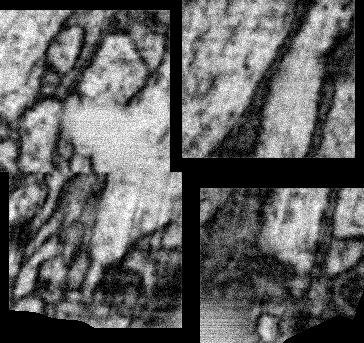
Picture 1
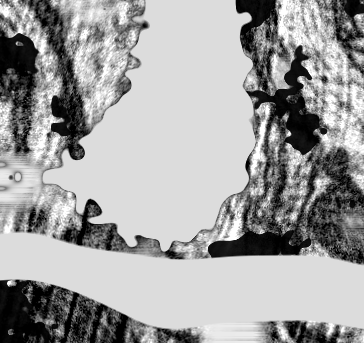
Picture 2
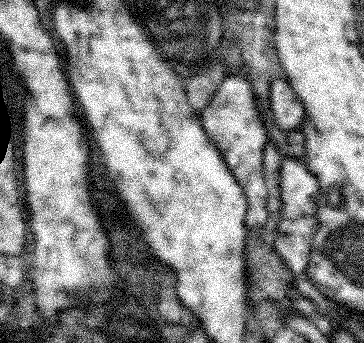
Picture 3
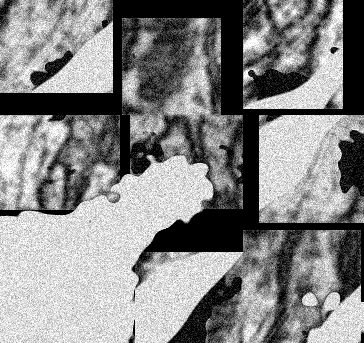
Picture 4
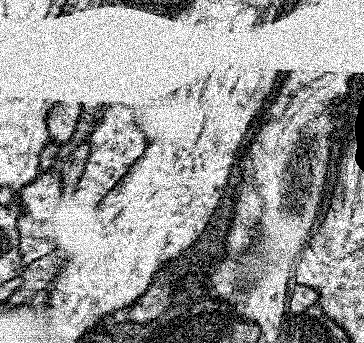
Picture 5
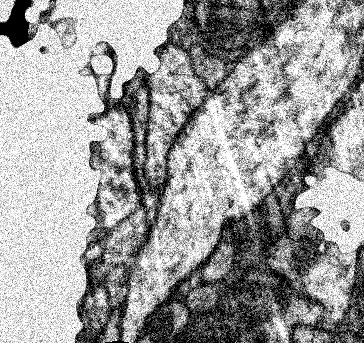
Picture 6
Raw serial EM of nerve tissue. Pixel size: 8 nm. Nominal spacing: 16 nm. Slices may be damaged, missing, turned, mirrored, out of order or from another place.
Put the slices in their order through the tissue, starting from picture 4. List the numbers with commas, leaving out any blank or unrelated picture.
4, 5, 6, 3, 1, 2

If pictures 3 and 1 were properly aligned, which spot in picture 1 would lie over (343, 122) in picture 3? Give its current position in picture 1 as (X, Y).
(6, 56)

